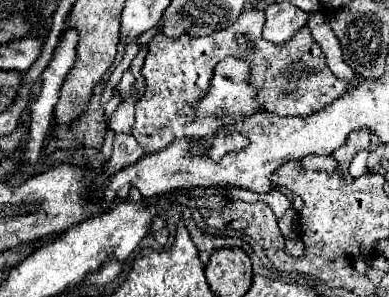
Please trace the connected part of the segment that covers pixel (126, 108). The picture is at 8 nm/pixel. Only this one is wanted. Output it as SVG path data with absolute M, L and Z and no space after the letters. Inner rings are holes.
M135 99L123 101L123 103L115 109L115 113L111 115L111 119L109 119L109 129L113 129L115 133L131 133L133 123L135 123L133 107L135 107Z

